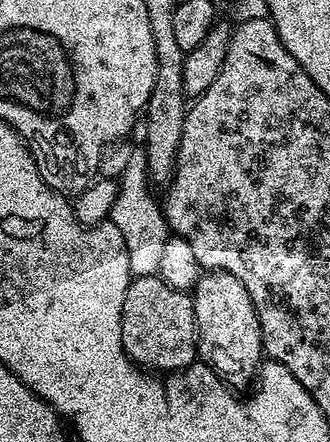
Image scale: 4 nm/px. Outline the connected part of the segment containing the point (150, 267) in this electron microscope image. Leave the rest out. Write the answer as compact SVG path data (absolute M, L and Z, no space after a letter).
M133 148L130 161L119 178L117 197L109 213L109 220L117 225L123 241L126 242L127 256L133 276L157 274L160 267L163 248L170 238L170 231L164 220L159 202L150 195L148 185L147 155L145 148Z

